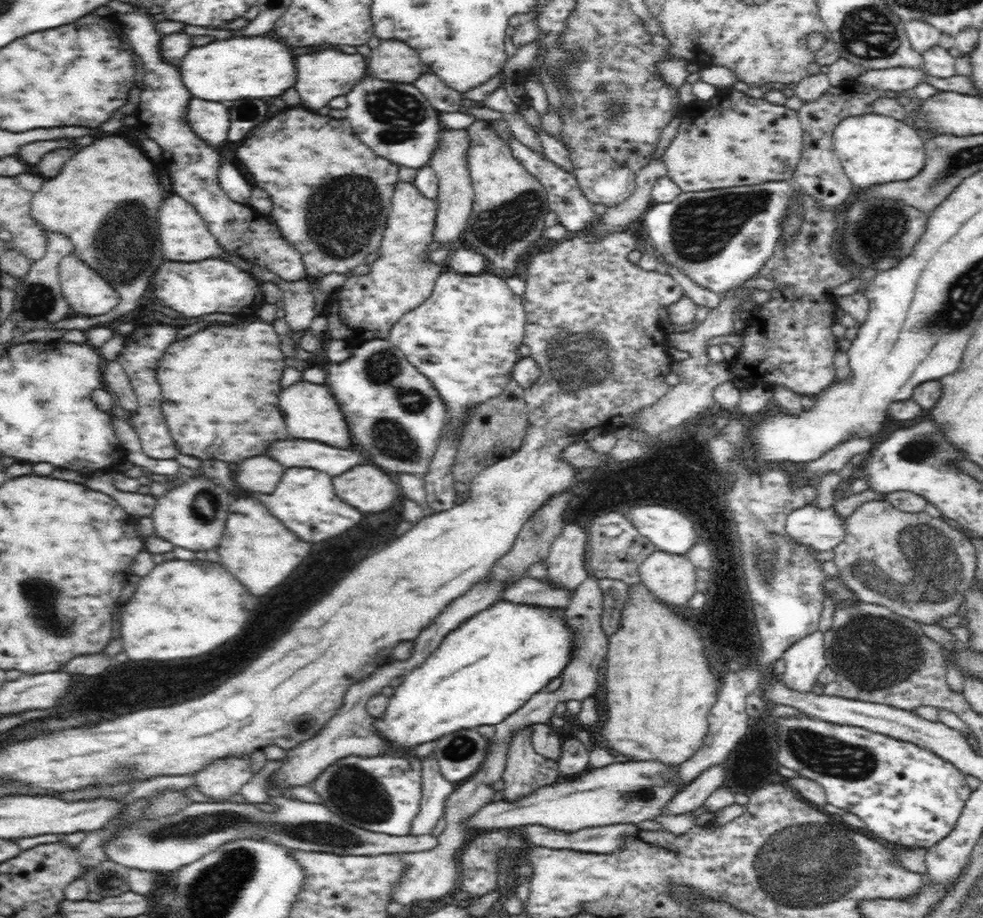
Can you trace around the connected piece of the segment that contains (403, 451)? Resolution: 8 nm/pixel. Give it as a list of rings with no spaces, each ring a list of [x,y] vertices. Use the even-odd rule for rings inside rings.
[[[372,339],[355,345],[348,360],[329,362],[328,374],[325,384],[336,396],[352,436],[370,450],[372,462],[389,474],[426,476],[445,426],[445,404],[404,353],[389,339]]]

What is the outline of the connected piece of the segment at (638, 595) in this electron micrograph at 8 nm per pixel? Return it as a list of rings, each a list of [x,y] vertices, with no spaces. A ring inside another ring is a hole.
[[[638,582],[630,588],[631,600],[623,611],[623,618],[620,626],[616,628],[617,632],[609,638],[608,652],[605,657],[608,662],[606,671],[606,684],[602,687],[606,688],[606,724],[602,728],[602,737],[608,742],[608,746],[612,750],[618,752],[618,758],[632,762],[648,762],[657,761],[657,764],[665,765],[666,768],[675,768],[682,765],[692,758],[692,754],[702,746],[704,738],[708,732],[708,713],[712,705],[717,701],[717,691],[719,690],[718,681],[720,680],[717,673],[709,664],[709,660],[705,655],[705,647],[702,643],[700,633],[690,626],[688,618],[682,617],[681,614],[675,614],[670,608],[667,608],[665,603],[657,601],[655,597],[645,587]]]

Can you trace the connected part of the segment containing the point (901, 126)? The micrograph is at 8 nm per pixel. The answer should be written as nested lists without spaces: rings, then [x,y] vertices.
[[[880,114],[850,116],[834,129],[833,146],[844,172],[857,191],[874,184],[914,178],[925,166],[925,141],[908,122]]]

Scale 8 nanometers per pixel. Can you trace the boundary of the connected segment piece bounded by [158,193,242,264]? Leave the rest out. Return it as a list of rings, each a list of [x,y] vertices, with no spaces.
[[[172,193],[164,198],[164,206],[160,208],[158,222],[160,222],[161,253],[164,254],[165,260],[174,260],[174,262],[182,262],[182,264],[184,262],[190,262],[190,264],[199,263],[212,258],[224,258],[224,260],[232,264],[242,260],[238,256],[226,256],[226,254],[231,252],[226,252],[220,246],[211,230],[204,224],[204,219],[200,216],[200,213],[194,210],[194,207],[180,195]]]

